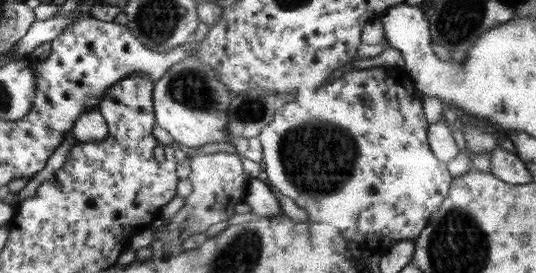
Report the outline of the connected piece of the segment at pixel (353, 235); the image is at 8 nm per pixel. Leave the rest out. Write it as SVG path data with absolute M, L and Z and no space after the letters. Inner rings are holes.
M401 66L353 69L351 72L345 72L333 83L327 83L315 89L304 89L301 95L290 98L283 109L273 116L271 123L268 123L258 135L263 149L262 170L268 175L268 183L271 188L279 190L285 197L294 199L299 207L308 212L311 221L335 226L347 241L355 241L361 245L362 249L385 253L395 242L415 241L428 225L430 215L439 209L447 197L452 182L447 165L439 161L429 147L428 125L430 123L424 114L422 98L423 95L415 89L415 85Z

